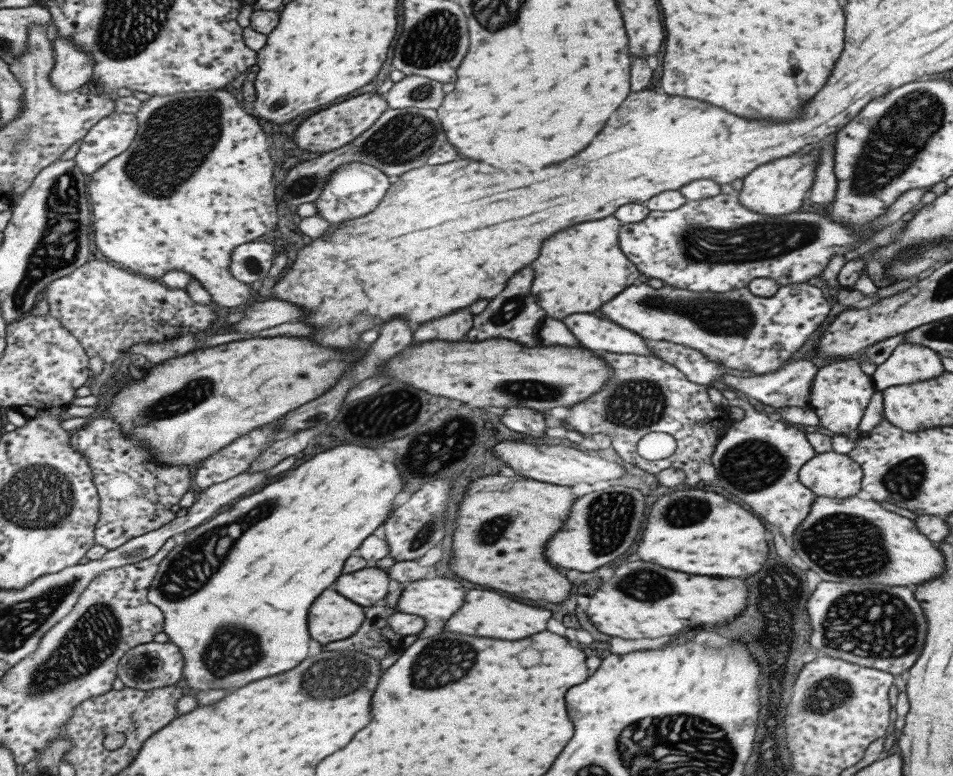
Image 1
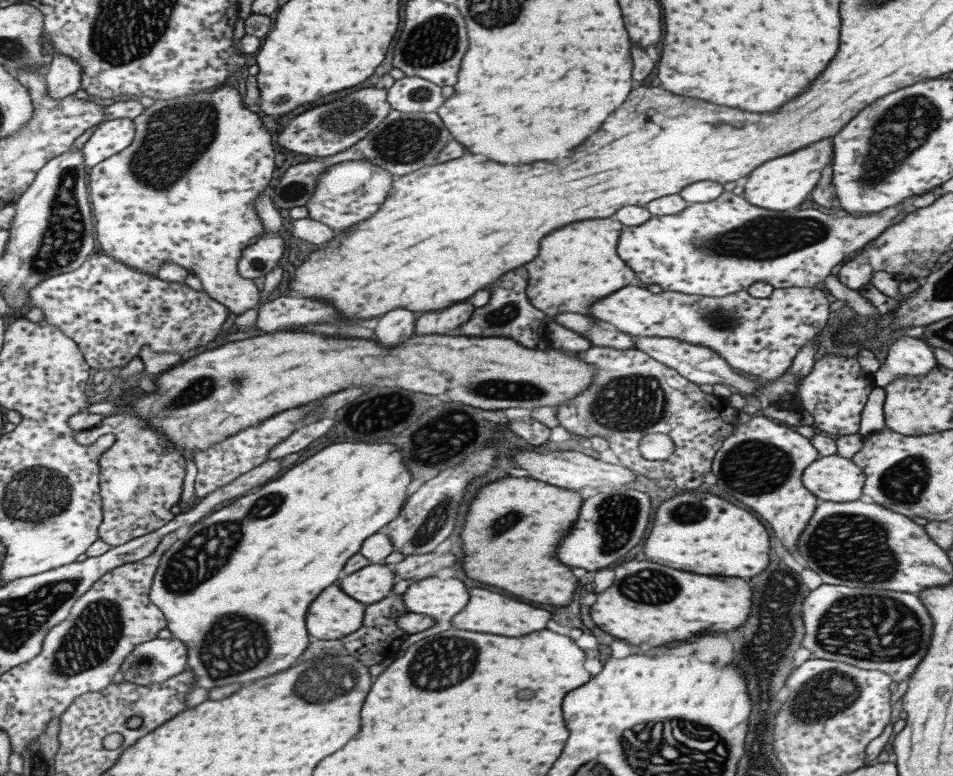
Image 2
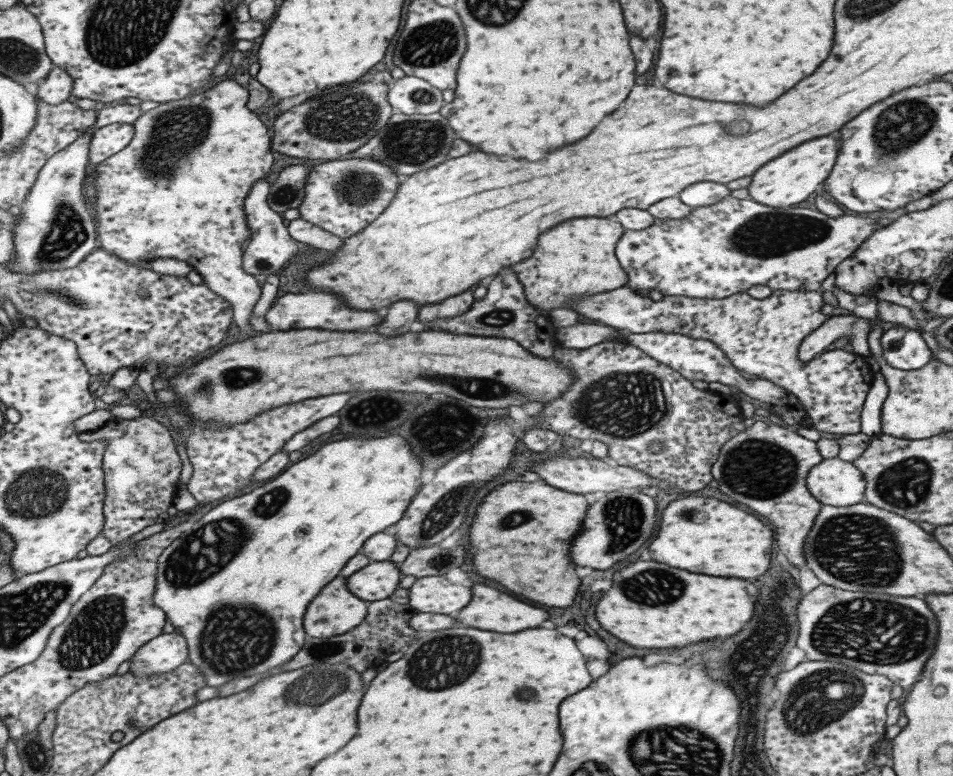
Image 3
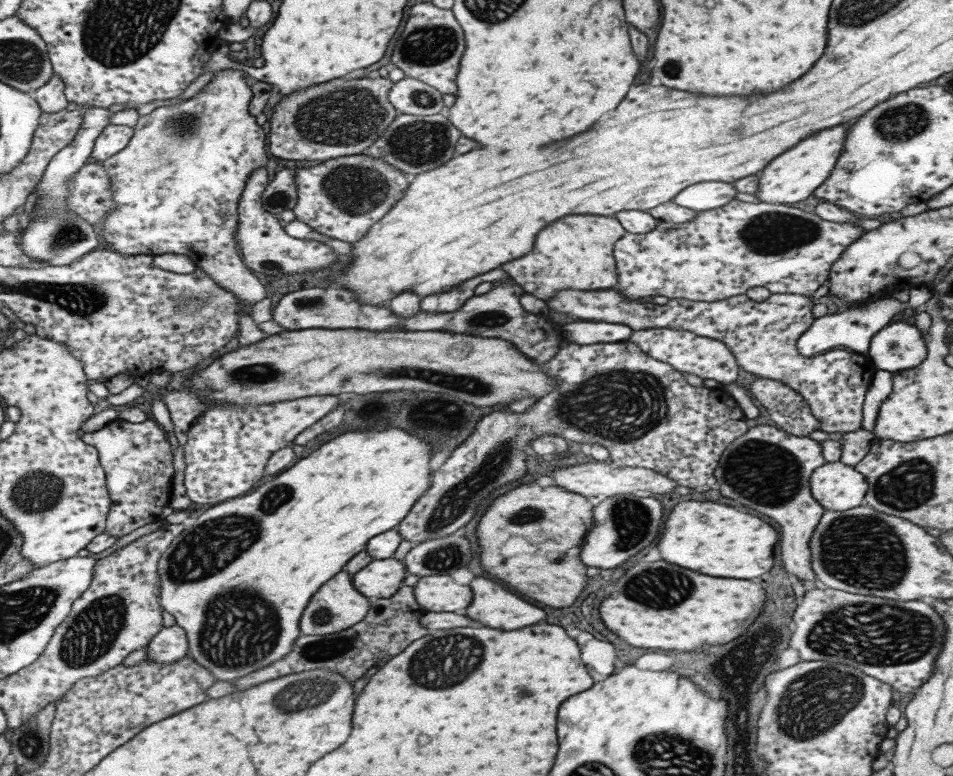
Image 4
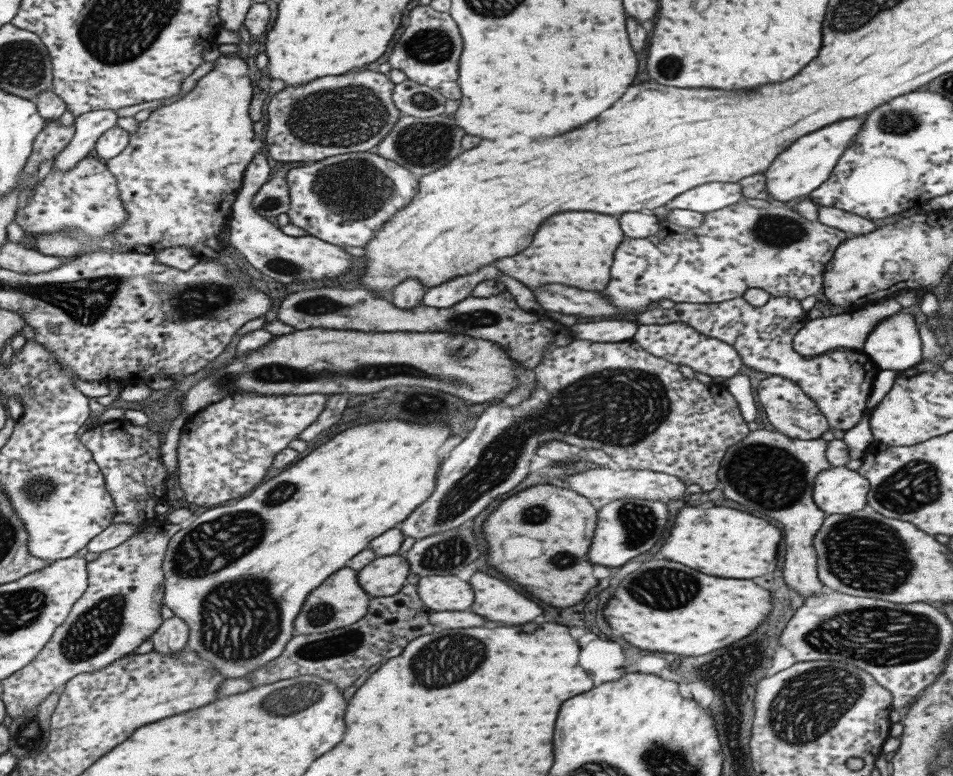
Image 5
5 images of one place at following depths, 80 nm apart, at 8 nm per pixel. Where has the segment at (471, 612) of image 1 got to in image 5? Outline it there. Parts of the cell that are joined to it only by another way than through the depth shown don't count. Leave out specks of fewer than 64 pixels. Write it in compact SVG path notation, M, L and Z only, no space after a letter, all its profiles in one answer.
M473 572L469 577L469 586L475 594L471 612L503 624L525 624L541 614L531 600L515 592L509 584L499 578L487 576L483 572Z

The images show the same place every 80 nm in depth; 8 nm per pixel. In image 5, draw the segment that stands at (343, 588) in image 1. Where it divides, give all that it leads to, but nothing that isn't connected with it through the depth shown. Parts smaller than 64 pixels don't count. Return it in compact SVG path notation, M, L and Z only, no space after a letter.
M404 556L376 557L357 571L357 582L369 598L393 596L406 582L409 571Z

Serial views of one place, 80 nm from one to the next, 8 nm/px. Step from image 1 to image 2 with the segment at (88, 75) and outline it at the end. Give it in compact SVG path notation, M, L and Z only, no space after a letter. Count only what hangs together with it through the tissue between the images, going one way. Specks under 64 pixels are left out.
M55 54L51 56L51 63L43 71L45 87L47 87L47 95L50 98L63 98L73 95L81 86L81 67L65 56L65 54Z

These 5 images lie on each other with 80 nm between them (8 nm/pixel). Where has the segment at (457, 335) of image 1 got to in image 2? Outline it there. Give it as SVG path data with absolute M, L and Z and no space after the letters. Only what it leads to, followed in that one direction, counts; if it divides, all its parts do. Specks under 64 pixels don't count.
M463 300L437 312L425 312L415 322L415 334L459 335L460 331L457 331L457 328L462 328L473 311L474 306L471 306L467 300Z

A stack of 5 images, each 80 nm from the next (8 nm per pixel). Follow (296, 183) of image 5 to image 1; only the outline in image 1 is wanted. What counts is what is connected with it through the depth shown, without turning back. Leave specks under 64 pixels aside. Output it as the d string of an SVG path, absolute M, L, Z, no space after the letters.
M358 162L334 168L328 179L320 196L317 196L317 199L312 203L317 209L317 216L326 220L328 224L337 225L345 220L369 214L379 204L379 200L383 199L390 184L390 178L384 172L368 164Z

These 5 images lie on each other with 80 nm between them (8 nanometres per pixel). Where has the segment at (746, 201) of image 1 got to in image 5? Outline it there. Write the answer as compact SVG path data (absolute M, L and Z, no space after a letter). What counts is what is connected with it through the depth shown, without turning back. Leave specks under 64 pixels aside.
M863 115L839 120L835 124L827 124L824 128L819 128L794 140L763 172L767 200L780 205L790 205L790 200L793 198L807 198L815 188L828 180L828 174L831 174L845 148L860 131L863 121L865 121Z

